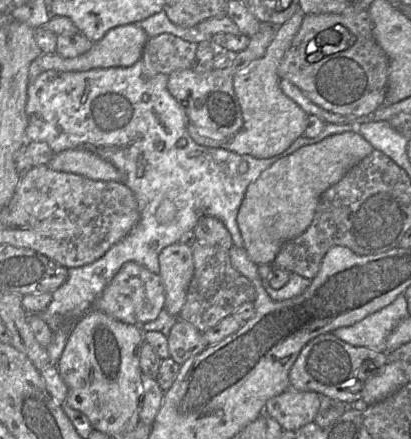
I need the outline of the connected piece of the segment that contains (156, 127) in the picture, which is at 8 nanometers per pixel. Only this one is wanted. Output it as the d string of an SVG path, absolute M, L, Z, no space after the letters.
M138 60L135 64L129 67L110 67L110 68L95 68L87 71L57 71L57 70L47 70L42 71L29 85L27 90L27 102L26 102L26 114L28 118L28 126L25 131L25 138L26 143L30 143L33 141L37 142L46 142L50 148L52 149L54 154L60 153L67 149L84 149L90 151L100 158L110 162L112 165L116 167L116 169L121 174L121 181L133 192L136 197L138 210L140 214L140 218L136 226L118 243L113 245L101 258L96 260L95 262L81 266L78 268L71 268L68 269L68 278L64 284L62 284L58 289L56 289L52 293L52 300L48 307L43 312L43 320L54 320L56 318L62 319L70 319L68 325L58 326L53 330L53 339L50 345L46 348L50 365L56 366L59 362L59 359L63 353L64 347L66 345L67 339L69 337L70 331L75 324L75 322L83 316L86 312L90 311L91 307L93 306L96 299L101 295L103 290L107 287L107 285L111 282L113 277L118 273L121 266L129 261L136 262L145 268L147 268L150 272L154 274L159 273L159 261L158 256L160 252L172 245L176 244L179 238L188 231L193 231L194 227L196 226L197 222L200 218L205 216L211 216L219 219L226 229L229 231L233 245L237 247L243 247L243 239L241 233L238 228L237 224L237 214L240 208L240 205L244 199L246 190L249 184L254 181L265 169L275 163L276 160L285 157L296 150L300 149L301 147L308 146L311 144L318 143L334 134L341 134L344 132L354 131L354 126L351 124L330 124L326 123L322 131L318 136L315 138L305 138L299 137L295 140L292 145L282 152L279 155L276 155L271 158L266 159L258 159L251 155L246 154L238 154L236 152L231 152L221 148L212 148L212 147L205 147L198 145L194 140L190 137L187 126L188 126L188 119L177 103L176 99L170 94L167 89L168 83L168 75L165 74L158 74L157 76L151 79L144 79L143 78L143 62Z

